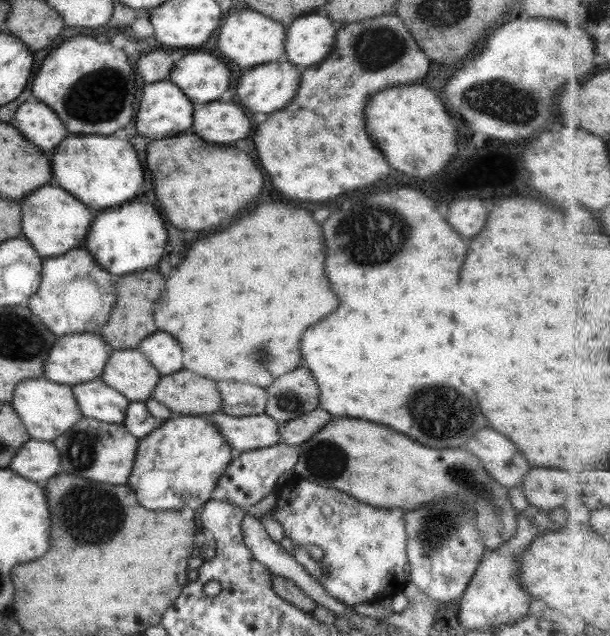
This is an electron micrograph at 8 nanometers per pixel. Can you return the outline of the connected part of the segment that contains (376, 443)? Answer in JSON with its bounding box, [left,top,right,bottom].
[293,417,518,551]

